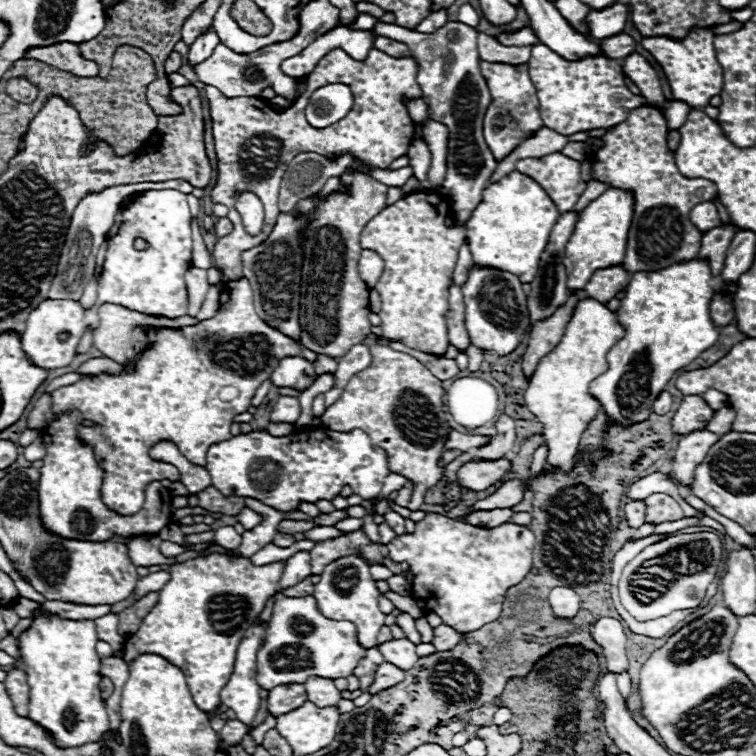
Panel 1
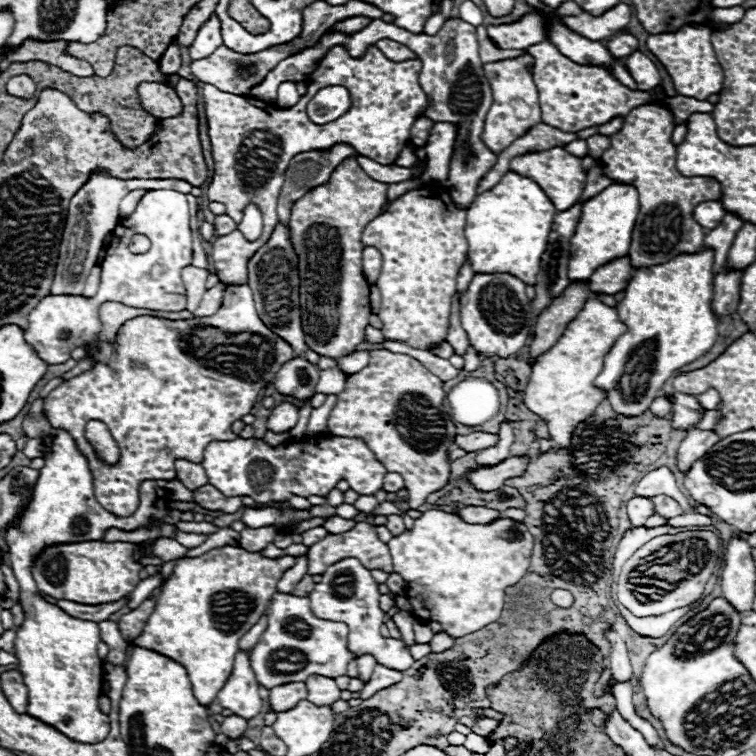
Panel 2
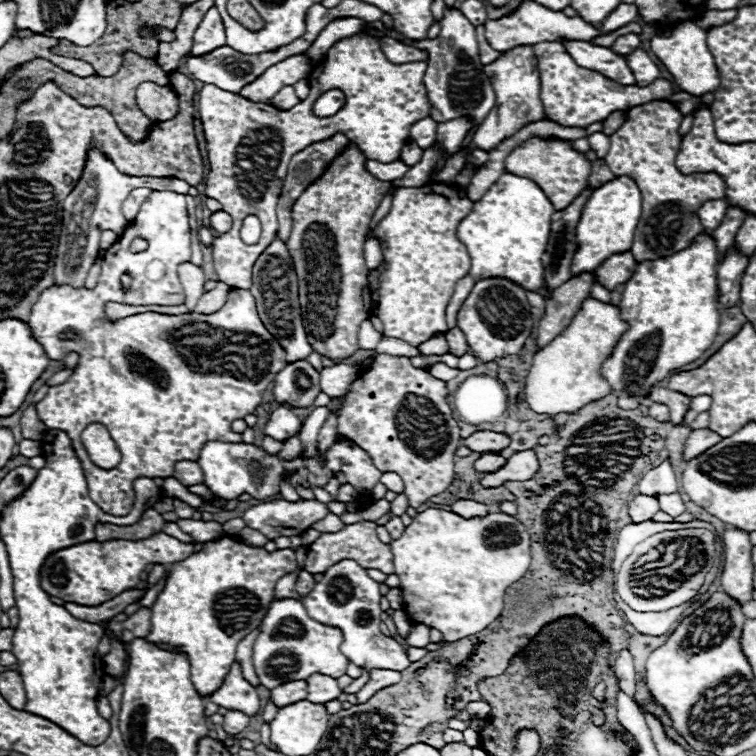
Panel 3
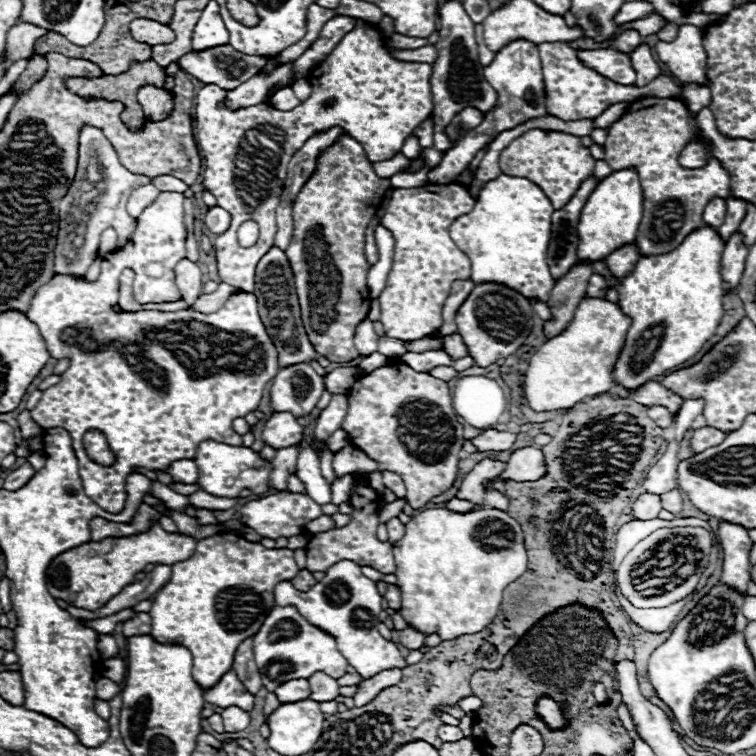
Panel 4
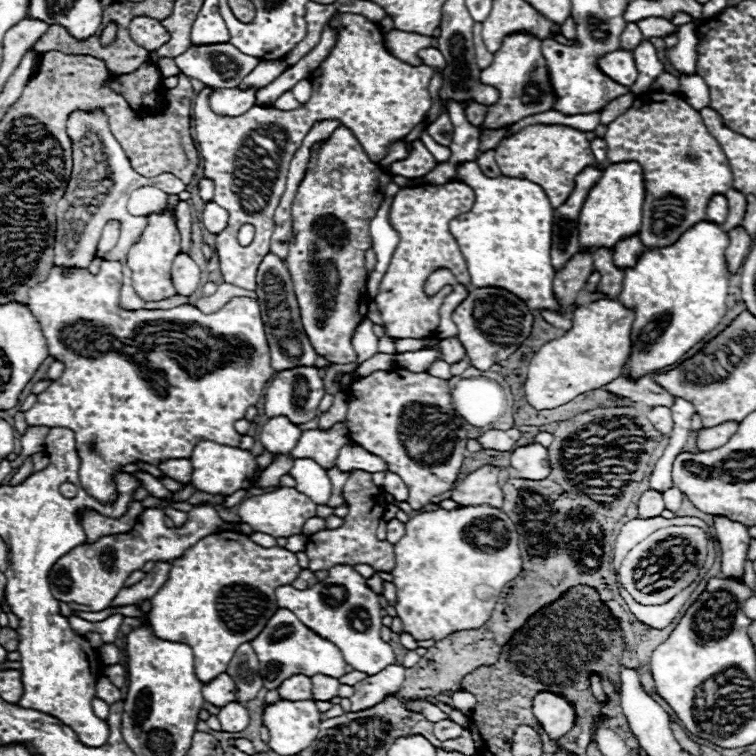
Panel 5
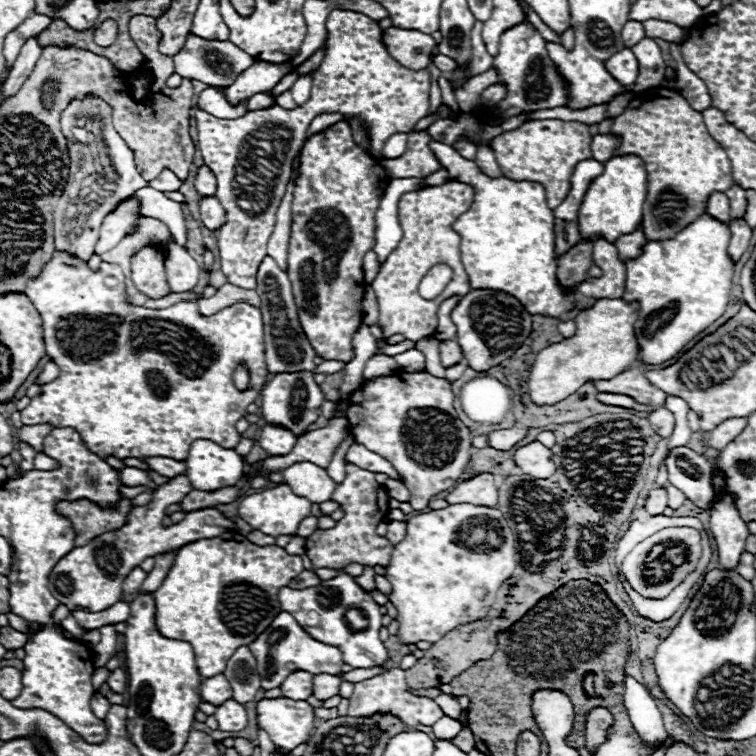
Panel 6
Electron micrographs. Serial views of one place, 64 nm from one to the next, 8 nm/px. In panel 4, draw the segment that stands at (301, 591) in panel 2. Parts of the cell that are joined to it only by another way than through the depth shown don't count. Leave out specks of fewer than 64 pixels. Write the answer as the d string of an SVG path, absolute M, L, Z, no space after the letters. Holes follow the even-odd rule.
M300 570L298 572L298 576L292 580L292 584L294 584L294 588L296 590L310 590L314 584L316 584L316 580L314 580L314 576L312 576L312 572L308 572L308 570Z

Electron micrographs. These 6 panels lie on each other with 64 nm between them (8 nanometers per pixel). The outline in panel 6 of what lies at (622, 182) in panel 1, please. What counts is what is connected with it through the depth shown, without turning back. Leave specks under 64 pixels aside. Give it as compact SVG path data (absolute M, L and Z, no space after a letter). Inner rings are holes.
M654 88L648 94L638 94L624 114L614 118L614 124L610 128L610 134L618 134L622 138L620 146L616 148L614 156L634 154L640 156L648 170L648 196L644 204L644 236L646 240L670 240L674 238L682 228L686 228L690 222L694 222L698 216L704 214L706 200L712 192L726 192L734 184L732 180L732 168L730 160L724 152L724 148L708 134L702 112L694 110L676 90L668 88Z

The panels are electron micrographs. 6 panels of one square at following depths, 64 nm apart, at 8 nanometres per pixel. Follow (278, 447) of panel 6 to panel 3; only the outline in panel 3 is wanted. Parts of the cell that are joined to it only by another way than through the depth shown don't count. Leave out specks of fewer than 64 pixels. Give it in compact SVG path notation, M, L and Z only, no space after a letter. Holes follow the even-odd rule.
M280 406L280 408L276 408L276 410L270 414L270 420L266 422L264 434L266 434L266 436L272 436L272 438L276 438L276 440L286 440L286 438L290 438L298 428L300 428L298 416L296 416L290 408Z

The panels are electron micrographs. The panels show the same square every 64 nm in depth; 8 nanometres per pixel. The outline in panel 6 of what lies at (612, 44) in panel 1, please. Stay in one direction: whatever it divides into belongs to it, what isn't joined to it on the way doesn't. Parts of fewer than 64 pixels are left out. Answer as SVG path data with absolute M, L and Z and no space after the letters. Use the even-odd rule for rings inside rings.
M628 20L628 22L624 24L624 28L622 28L622 44L624 44L626 48L632 48L632 46L638 44L642 38L646 38L646 36L644 36L644 26L642 26L640 22L636 22L636 20Z

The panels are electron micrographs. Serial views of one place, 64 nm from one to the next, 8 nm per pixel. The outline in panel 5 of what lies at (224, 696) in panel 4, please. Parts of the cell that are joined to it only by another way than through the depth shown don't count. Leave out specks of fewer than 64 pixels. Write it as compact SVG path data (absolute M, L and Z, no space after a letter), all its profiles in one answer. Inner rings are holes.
M218 676L210 684L204 684L202 696L206 702L222 708L230 702L236 702L236 684L230 676Z

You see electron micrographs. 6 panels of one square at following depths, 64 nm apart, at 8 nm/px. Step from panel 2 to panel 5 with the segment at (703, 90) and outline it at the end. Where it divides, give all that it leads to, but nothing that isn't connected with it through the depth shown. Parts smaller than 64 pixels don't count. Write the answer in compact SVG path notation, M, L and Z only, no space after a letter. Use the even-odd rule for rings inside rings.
M694 24L678 26L678 44L674 48L666 48L666 58L680 74L692 76L696 74L696 60L698 60L696 46L698 46L696 26Z

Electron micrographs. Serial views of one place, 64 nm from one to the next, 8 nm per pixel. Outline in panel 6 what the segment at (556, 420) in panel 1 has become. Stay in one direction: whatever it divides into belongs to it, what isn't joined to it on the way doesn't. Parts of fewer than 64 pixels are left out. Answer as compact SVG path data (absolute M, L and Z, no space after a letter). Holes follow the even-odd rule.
M602 298L592 308L580 310L576 316L576 334L572 338L564 338L558 344L550 344L540 350L528 380L528 396L534 404L558 404L566 396L574 394L586 382L594 380L610 380L618 376L638 358L638 342L634 336L636 322L636 302L624 302L622 298Z

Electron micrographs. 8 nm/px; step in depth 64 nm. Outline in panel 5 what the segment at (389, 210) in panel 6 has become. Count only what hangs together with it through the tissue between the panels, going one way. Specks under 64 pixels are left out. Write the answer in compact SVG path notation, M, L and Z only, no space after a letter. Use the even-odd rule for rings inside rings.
M394 182L386 188L384 192L384 200L370 224L370 234L372 234L372 248L376 252L376 266L372 270L372 274L368 276L368 292L370 296L374 298L378 294L378 288L380 288L380 282L388 270L388 264L392 260L392 254L396 250L396 244L398 244L398 232L390 226L388 222L388 210L390 210L390 202L394 198L394 194L400 190L400 186L396 186Z

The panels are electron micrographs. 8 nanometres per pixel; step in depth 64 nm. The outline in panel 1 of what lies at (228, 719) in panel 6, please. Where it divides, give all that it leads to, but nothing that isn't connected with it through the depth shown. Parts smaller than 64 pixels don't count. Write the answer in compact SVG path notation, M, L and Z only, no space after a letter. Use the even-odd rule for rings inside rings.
M228 720L224 724L224 728L220 730L220 738L222 738L222 748L232 748L238 746L242 742L242 738L248 734L248 726L242 724L240 720Z

